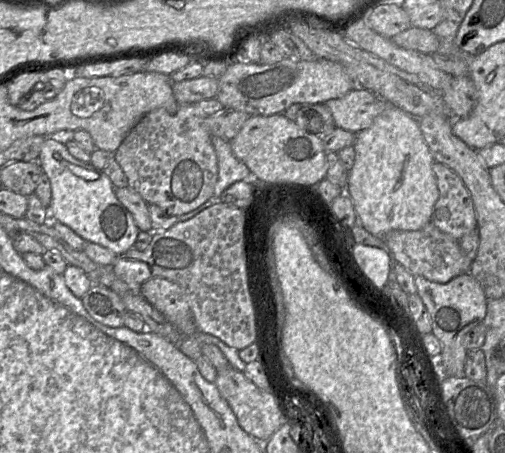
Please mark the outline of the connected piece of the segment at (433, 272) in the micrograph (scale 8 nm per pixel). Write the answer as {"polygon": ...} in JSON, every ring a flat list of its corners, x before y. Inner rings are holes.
{"polygon":[[432,222,416,231,389,231,383,235,383,240,397,263,412,275,420,275,436,283,445,284,456,276,469,273,473,261,463,254,457,239,440,231]]}

